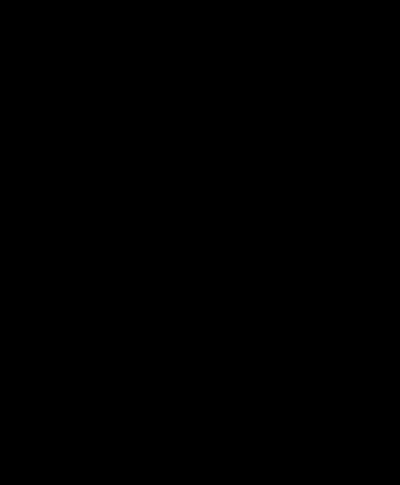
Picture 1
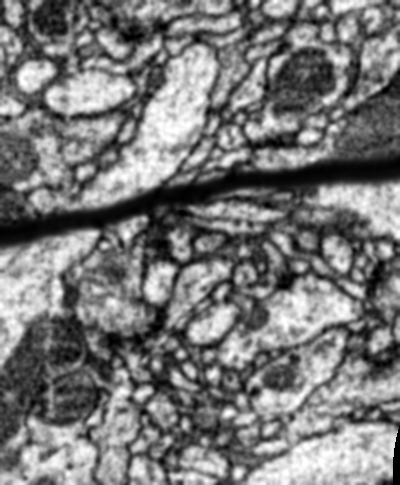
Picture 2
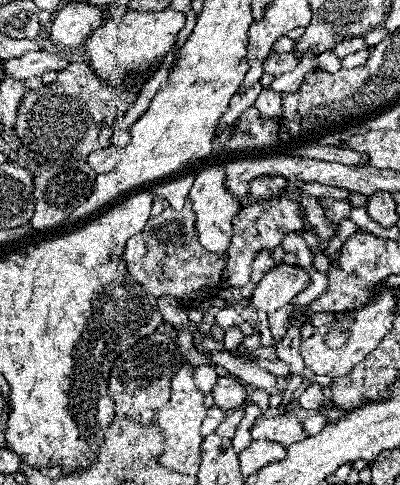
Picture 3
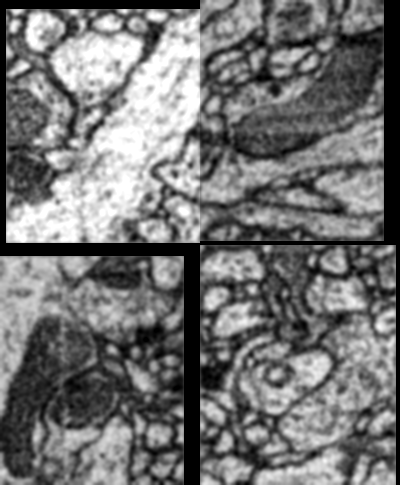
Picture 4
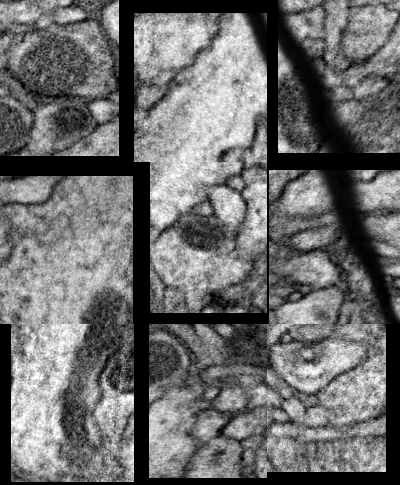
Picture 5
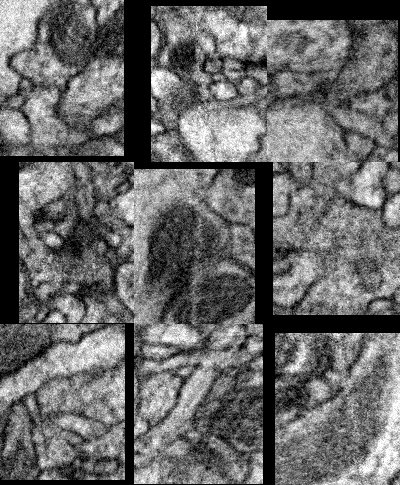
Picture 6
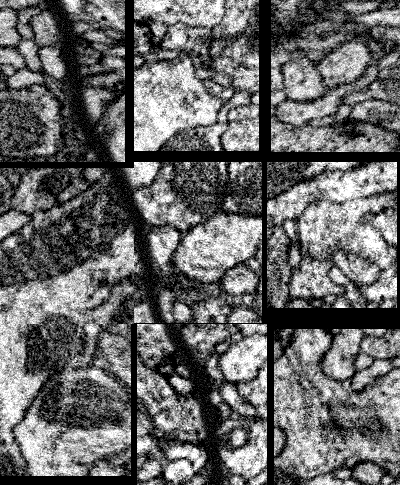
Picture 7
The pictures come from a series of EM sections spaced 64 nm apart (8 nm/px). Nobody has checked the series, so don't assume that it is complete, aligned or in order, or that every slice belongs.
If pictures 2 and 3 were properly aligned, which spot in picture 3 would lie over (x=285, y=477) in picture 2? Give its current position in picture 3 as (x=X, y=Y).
(x=352, y=430)

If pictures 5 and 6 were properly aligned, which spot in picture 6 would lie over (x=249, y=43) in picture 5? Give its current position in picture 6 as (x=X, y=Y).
(x=292, y=140)

